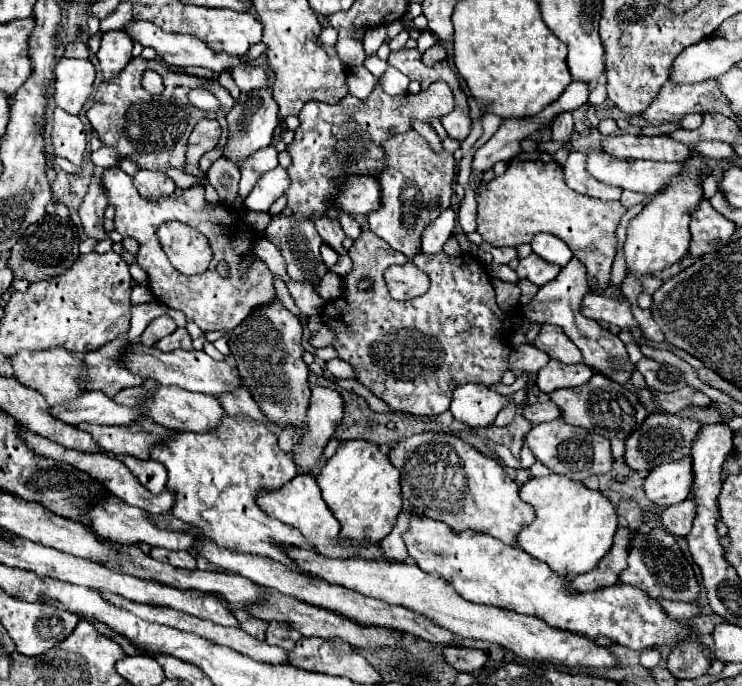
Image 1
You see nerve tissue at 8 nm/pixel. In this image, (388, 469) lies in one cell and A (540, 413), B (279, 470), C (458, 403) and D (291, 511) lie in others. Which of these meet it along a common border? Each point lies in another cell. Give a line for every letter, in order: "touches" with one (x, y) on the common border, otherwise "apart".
A: apart
B: apart
C: apart
D: touches (339, 522)

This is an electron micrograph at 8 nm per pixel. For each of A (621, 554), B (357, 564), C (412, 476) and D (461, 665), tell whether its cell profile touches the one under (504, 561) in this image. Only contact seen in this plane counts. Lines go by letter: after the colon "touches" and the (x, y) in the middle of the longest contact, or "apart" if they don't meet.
A: touches (587, 591)
B: touches (499, 607)
C: touches (464, 530)
D: apart

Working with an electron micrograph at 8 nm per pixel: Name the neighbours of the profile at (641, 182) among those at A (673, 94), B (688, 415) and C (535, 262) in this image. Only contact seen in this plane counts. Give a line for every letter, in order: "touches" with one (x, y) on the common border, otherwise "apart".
A: apart
B: apart
C: apart

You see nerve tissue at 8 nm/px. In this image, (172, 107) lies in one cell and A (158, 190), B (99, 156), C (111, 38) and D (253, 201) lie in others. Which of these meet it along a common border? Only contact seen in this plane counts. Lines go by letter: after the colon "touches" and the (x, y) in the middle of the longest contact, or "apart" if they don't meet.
A: touches (153, 170)
B: touches (114, 149)
C: touches (120, 72)
D: apart

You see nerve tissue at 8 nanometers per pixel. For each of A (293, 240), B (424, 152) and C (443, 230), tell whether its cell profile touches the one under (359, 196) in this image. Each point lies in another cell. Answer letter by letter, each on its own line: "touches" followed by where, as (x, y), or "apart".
A: apart
B: touches (380, 197)
C: apart

